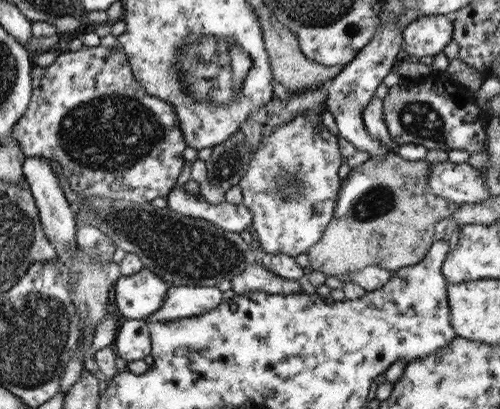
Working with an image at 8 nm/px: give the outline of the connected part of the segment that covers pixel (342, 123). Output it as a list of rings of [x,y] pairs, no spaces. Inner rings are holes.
[[[399,16],[387,20],[385,24],[381,24],[376,28],[374,35],[369,42],[357,52],[355,58],[343,65],[341,72],[334,76],[330,81],[325,83],[325,109],[328,110],[335,121],[338,132],[337,135],[351,143],[356,150],[367,152],[370,158],[380,158],[387,154],[386,148],[381,147],[369,136],[367,130],[363,126],[361,112],[365,110],[365,104],[373,98],[375,88],[381,84],[385,74],[389,73],[395,56],[399,52],[402,43],[402,32],[398,31]]]

